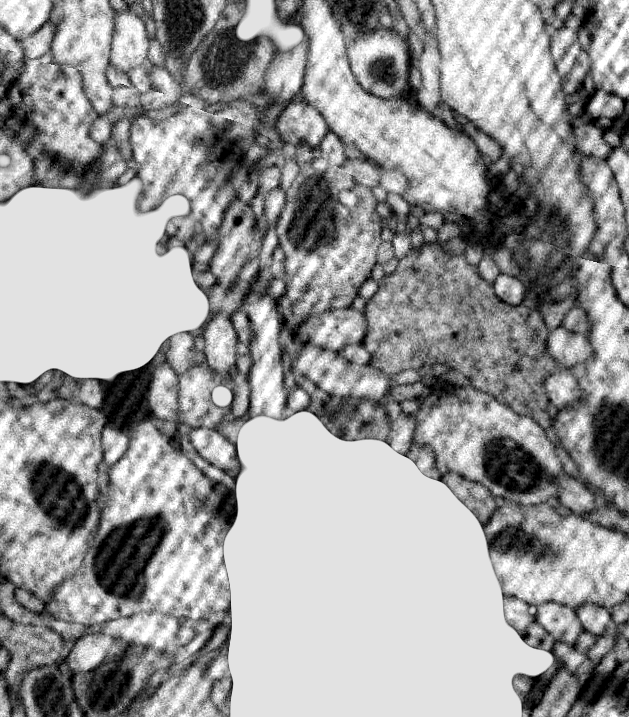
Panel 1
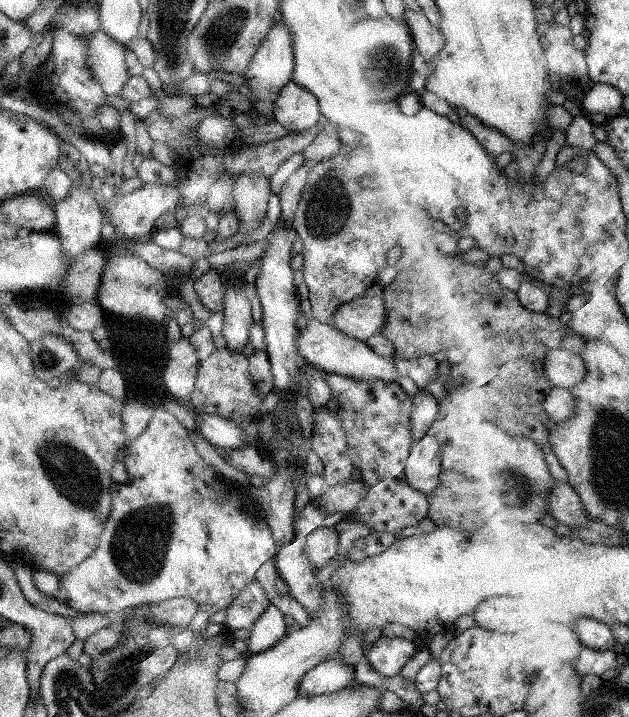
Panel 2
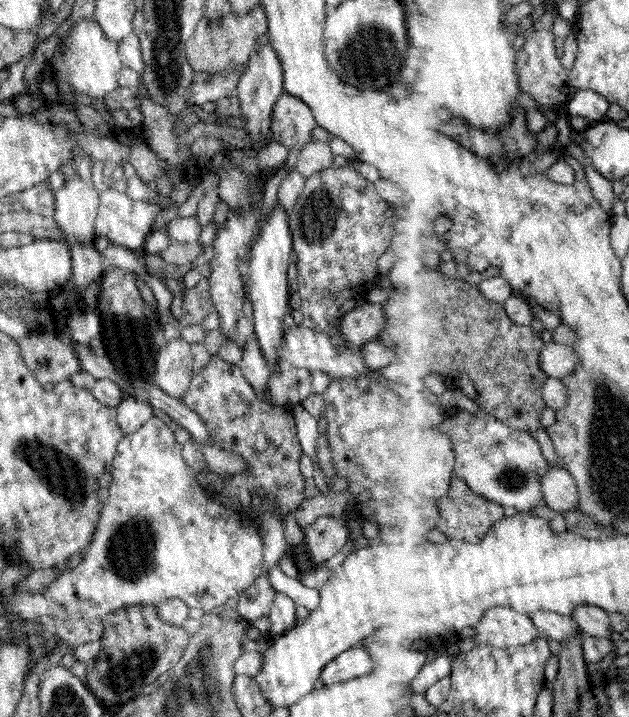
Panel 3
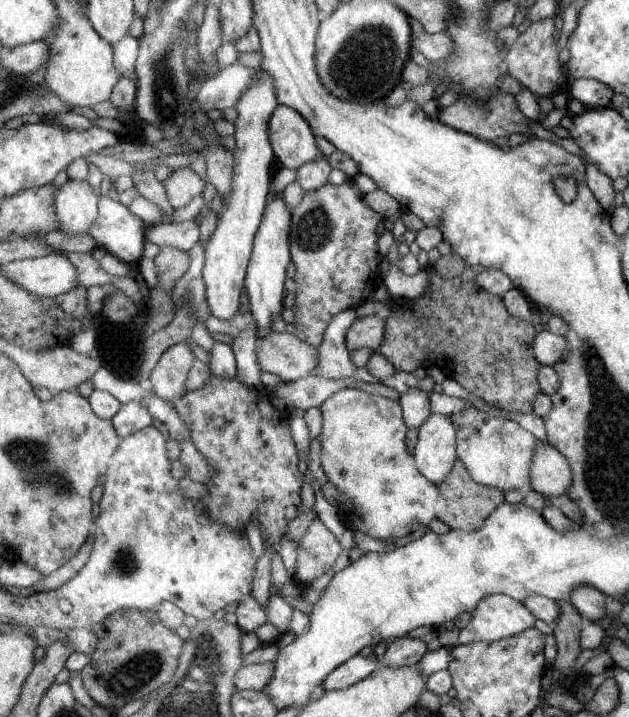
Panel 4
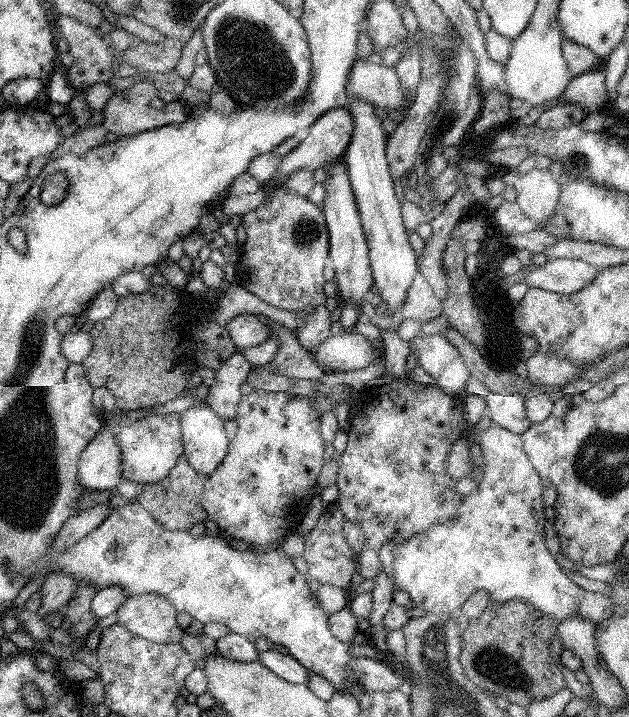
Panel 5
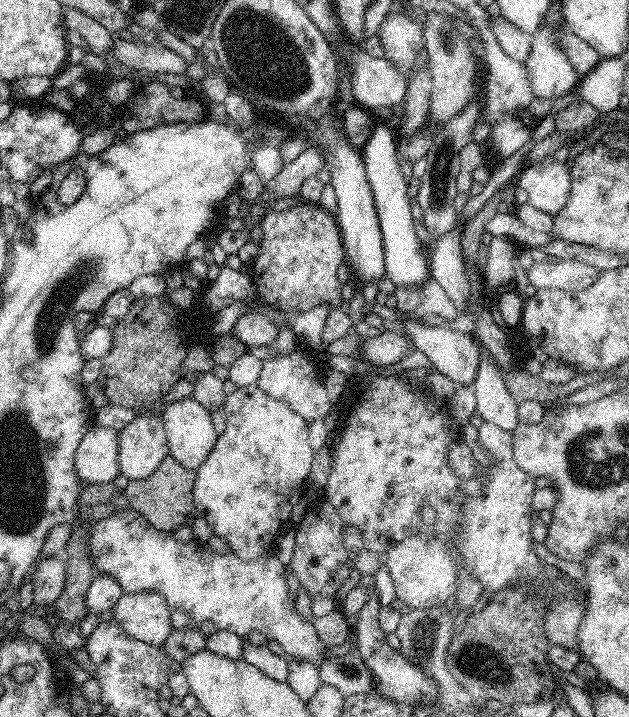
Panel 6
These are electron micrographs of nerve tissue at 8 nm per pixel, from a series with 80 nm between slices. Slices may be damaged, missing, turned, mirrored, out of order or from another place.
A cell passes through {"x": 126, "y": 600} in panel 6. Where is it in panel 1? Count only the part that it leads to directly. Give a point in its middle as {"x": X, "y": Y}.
{"x": 510, "y": 615}

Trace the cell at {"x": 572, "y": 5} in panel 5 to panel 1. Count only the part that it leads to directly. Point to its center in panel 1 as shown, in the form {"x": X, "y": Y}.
{"x": 18, "y": 0}

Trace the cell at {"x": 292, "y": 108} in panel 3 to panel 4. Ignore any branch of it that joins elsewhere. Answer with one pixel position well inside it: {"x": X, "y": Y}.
{"x": 293, "y": 144}

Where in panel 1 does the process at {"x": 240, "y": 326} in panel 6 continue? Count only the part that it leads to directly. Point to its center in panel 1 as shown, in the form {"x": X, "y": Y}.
{"x": 333, "y": 331}

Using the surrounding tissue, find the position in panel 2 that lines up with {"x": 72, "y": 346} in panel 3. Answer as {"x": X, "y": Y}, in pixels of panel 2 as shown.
{"x": 77, "y": 339}

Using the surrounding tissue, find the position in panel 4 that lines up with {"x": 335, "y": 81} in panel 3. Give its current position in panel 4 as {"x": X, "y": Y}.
{"x": 334, "y": 91}

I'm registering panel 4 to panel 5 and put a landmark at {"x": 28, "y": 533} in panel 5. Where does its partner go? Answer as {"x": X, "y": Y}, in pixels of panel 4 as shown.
{"x": 612, "y": 533}

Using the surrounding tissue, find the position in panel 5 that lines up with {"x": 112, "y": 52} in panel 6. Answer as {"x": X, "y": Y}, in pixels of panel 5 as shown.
{"x": 100, "y": 52}

